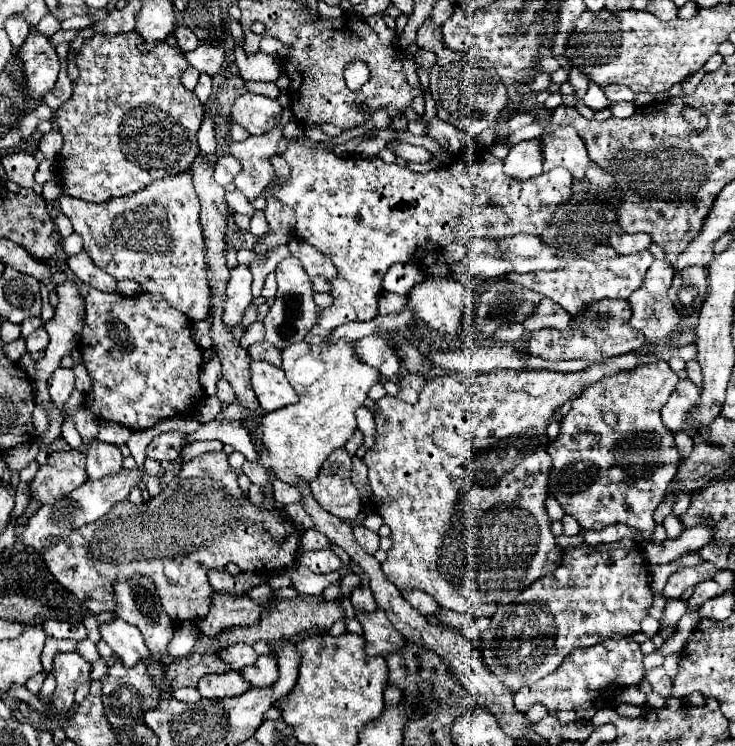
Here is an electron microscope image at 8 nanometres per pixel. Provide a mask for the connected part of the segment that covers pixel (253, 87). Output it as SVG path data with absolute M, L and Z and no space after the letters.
M245 80L245 86L249 92L255 94L263 94L269 98L277 98L279 96L279 88L273 82L255 82L255 80Z

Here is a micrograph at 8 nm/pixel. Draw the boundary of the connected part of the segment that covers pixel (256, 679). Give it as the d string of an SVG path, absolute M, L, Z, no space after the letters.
M261 654L257 658L255 664L251 666L245 666L241 670L243 678L251 682L251 686L269 686L273 684L277 678L279 678L279 672L277 672L277 660L271 656L271 654Z

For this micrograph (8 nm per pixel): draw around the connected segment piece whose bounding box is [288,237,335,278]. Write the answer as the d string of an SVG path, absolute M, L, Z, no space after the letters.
M293 237L288 244L291 254L298 258L309 276L325 276L331 278L335 274L335 266L329 260L323 260L321 252L307 242Z

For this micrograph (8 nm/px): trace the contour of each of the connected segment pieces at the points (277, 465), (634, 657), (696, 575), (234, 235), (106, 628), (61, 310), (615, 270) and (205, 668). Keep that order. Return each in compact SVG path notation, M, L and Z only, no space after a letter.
M325 338L317 346L299 342L281 352L281 368L297 392L299 402L263 416L259 438L267 452L261 454L259 462L245 462L241 468L251 482L261 486L263 492L267 486L271 486L267 470L273 470L283 482L291 486L297 478L303 478L305 482L317 478L323 460L333 450L343 448L345 442L353 436L357 428L355 410L363 406L369 388L381 380L377 368L359 360L355 344L355 340L347 338L339 338L337 342Z
M609 638L597 646L569 652L569 656L565 656L563 664L553 674L531 684L529 688L521 688L515 694L515 710L527 712L533 704L543 704L561 724L581 720L589 722L599 708L612 703L617 688L639 684L643 674L643 652L639 650L639 644L631 638Z
M703 562L703 564L697 564L693 568L679 568L677 572L673 572L669 576L669 582L667 582L667 594L663 590L663 596L667 602L671 600L679 600L681 594L687 590L687 588L693 588L695 584L703 582L703 580L713 580L715 574L719 572L719 568L713 564L713 562Z
M231 210L229 212L229 218L227 218L227 230L225 230L225 242L227 242L227 248L235 248L235 250L241 250L241 248L247 248L251 250L257 242L257 238L247 232L247 230L241 230L237 224L235 224L235 212Z
M113 618L113 622L101 622L99 634L125 666L135 666L143 658L151 660L149 650L145 650L145 642L141 642L141 632L121 618Z
M65 282L59 290L57 290L57 296L59 296L59 306L55 310L55 316L53 320L45 322L45 330L49 332L49 346L45 350L45 356L35 364L35 376L33 376L33 388L35 388L35 400L41 402L41 400L49 400L49 392L47 392L47 380L49 376L59 368L61 364L61 358L71 354L73 348L77 348L77 338L81 334L81 326L83 326L83 316L85 316L85 306L81 304L81 298L77 294L77 288L69 282Z
M641 250L637 254L615 256L615 258L607 258L601 262L589 262L585 258L579 258L579 260L571 260L569 266L565 266L561 270L507 274L507 278L513 282L519 282L521 286L527 286L535 292L541 292L543 296L561 304L573 318L579 318L579 316L585 316L587 308L593 302L599 302L603 298L629 298L629 294L633 290L637 290L641 286L641 282L645 280L645 272L653 264L653 260L655 258L649 250Z
M193 652L191 656L173 660L165 670L165 678L169 678L167 682L171 690L185 686L195 688L201 676L221 674L223 670L229 670L229 666L225 666L213 652Z

